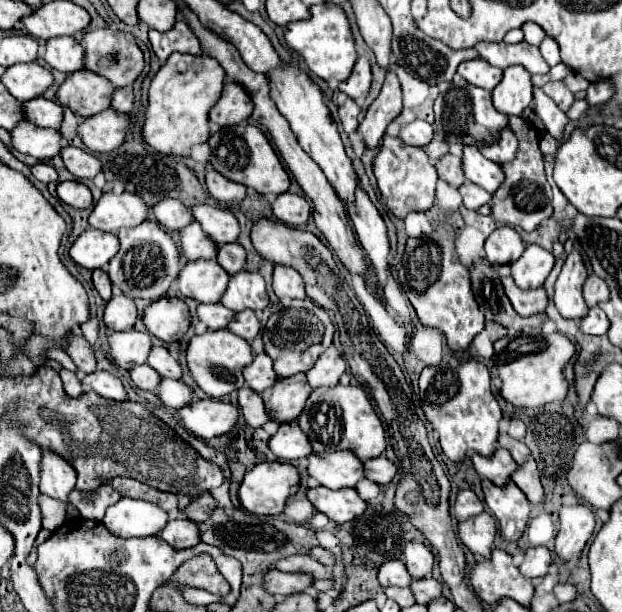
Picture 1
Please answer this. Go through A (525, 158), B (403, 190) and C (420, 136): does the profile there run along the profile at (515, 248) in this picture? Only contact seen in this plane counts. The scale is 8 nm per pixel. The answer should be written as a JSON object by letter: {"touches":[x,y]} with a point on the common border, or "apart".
{"A":{"touches":[510,226]},"B":"apart","C":"apart"}

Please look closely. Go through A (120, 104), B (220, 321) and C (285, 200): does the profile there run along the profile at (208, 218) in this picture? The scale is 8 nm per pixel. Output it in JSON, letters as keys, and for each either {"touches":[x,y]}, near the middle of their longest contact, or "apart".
{"A":"apart","B":"apart","C":"apart"}

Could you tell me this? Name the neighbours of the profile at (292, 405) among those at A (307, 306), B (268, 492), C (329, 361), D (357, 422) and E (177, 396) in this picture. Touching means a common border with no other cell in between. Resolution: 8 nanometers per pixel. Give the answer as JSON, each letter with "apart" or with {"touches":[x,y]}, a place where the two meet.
{"A":{"touches":[291,374]},"B":"apart","C":{"touches":[308,381]},"D":{"touches":[304,404]},"E":"apart"}

